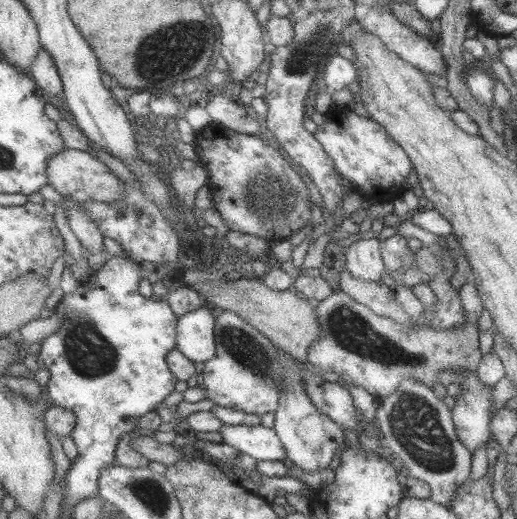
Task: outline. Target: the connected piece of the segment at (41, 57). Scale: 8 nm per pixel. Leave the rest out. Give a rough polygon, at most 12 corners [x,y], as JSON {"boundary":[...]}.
{"boundary":[[42,47],[31,76],[49,100],[63,100],[64,83]]}

